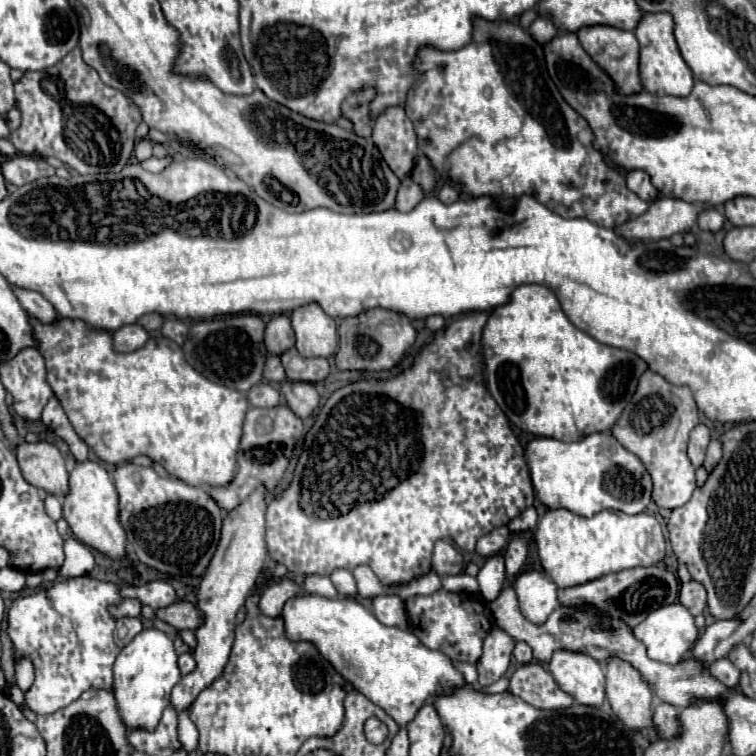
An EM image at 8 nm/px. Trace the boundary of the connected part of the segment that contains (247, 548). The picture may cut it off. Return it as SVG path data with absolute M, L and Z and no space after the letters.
M257 489L243 505L239 505L223 521L217 551L197 589L197 607L205 613L205 625L201 625L195 631L197 647L193 651L193 657L197 661L197 669L181 677L181 681L171 691L171 705L177 711L189 707L195 701L195 697L223 673L223 667L229 659L233 639L235 639L235 615L239 607L245 603L267 559L267 547L263 541L265 539L265 509L267 509L265 491Z

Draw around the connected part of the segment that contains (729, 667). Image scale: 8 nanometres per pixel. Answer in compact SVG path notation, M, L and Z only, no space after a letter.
M719 659L709 665L709 671L715 679L719 679L727 687L737 687L739 685L739 669L729 659Z

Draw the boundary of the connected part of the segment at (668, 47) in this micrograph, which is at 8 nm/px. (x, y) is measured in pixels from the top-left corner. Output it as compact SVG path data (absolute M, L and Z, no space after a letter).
M645 13L635 29L635 37L641 45L639 71L641 71L643 89L657 97L663 97L663 95L687 97L693 89L693 75L691 75L691 69L687 67L687 63L683 61L679 47L675 43L673 17L669 13Z

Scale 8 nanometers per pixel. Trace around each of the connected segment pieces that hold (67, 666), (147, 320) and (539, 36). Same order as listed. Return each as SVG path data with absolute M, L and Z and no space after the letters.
M73 577L53 583L49 589L41 589L33 595L15 599L7 609L7 635L15 649L15 659L29 659L35 667L35 683L25 693L25 703L35 713L55 713L67 707L71 701L81 697L87 689L107 689L113 687L113 663L119 655L119 647L113 641L115 617L111 617L109 607L123 601L121 587L113 581Z
M159 313L143 315L137 323L143 325L147 331L157 331L157 329L161 329L161 325L163 325L163 315L159 315Z
M537 17L529 27L529 33L535 37L535 41L539 41L539 45L547 45L547 41L557 35L557 29L549 17Z

